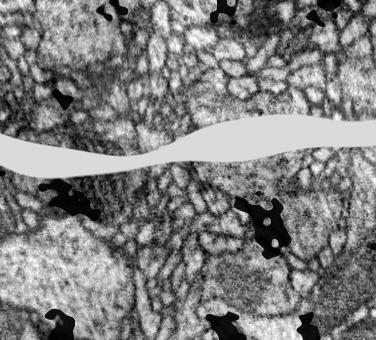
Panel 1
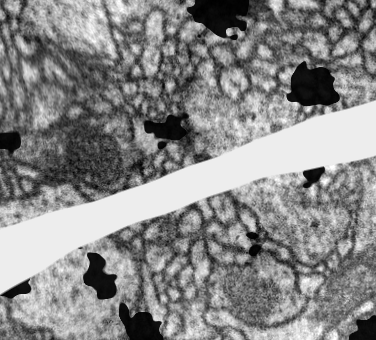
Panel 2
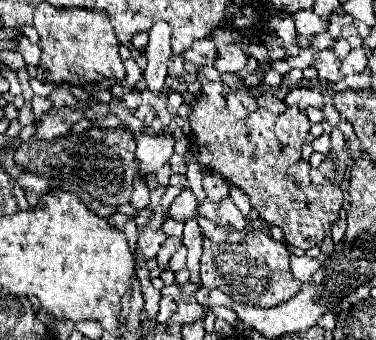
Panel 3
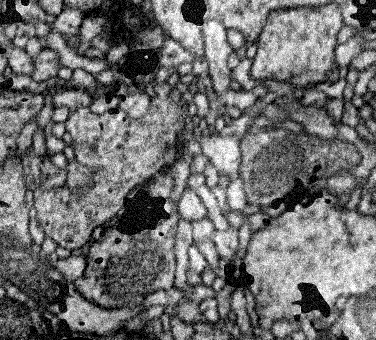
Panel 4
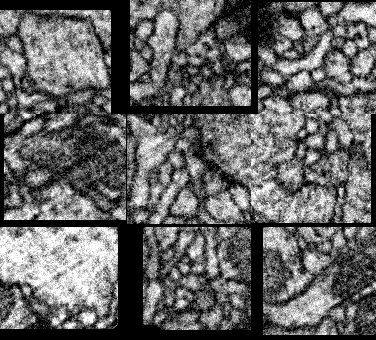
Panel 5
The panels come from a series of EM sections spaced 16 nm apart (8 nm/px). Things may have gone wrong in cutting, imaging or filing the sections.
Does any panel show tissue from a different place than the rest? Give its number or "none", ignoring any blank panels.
none

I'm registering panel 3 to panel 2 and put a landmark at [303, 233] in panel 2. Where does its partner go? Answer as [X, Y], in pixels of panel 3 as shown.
[296, 213]

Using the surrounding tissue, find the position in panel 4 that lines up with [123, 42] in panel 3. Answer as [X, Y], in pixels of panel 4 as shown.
[252, 42]

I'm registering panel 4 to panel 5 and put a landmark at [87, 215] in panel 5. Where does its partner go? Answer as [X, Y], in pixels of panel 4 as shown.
[292, 222]

